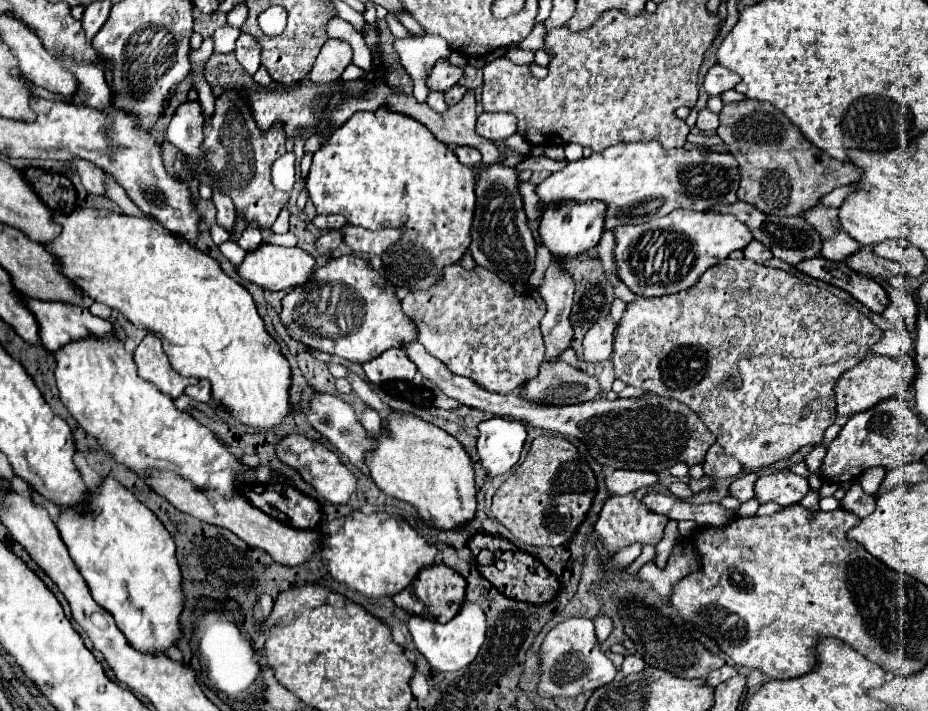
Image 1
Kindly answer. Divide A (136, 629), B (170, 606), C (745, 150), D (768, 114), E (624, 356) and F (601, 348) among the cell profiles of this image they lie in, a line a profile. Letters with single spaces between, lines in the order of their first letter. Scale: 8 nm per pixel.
A B
C D
E
F

